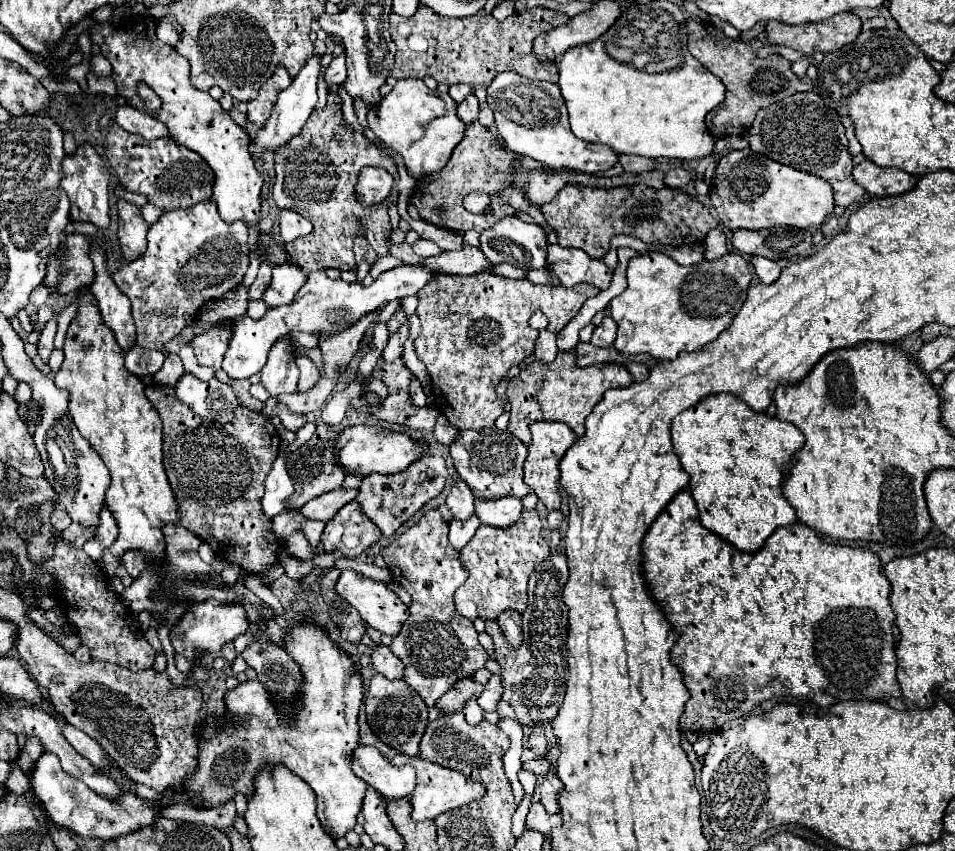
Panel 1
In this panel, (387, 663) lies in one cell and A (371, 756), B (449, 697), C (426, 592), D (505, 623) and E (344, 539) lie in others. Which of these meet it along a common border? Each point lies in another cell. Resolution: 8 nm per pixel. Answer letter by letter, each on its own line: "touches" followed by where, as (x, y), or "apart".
A: apart
B: apart
C: touches (399, 660)
D: apart
E: apart

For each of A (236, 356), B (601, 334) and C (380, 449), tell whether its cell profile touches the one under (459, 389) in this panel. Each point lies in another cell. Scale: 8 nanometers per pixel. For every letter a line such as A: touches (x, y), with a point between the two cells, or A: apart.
A: touches (427, 283)
B: apart
C: apart

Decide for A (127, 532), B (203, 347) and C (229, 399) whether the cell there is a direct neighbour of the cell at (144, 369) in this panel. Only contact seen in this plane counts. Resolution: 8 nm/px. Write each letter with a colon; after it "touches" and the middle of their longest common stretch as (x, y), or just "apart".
A: touches (127, 369)
B: apart
C: apart

